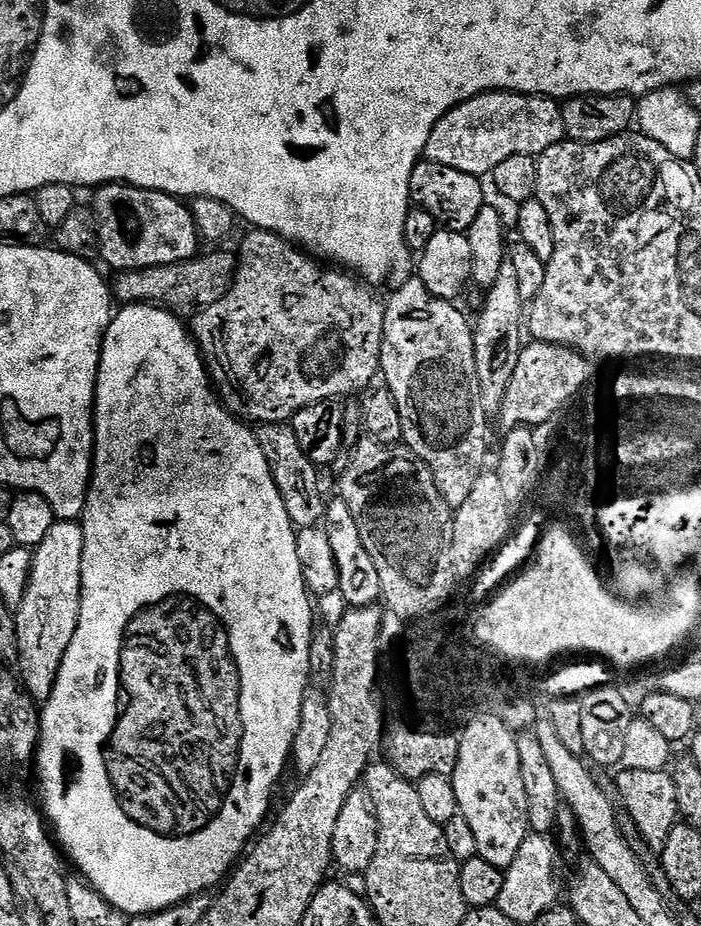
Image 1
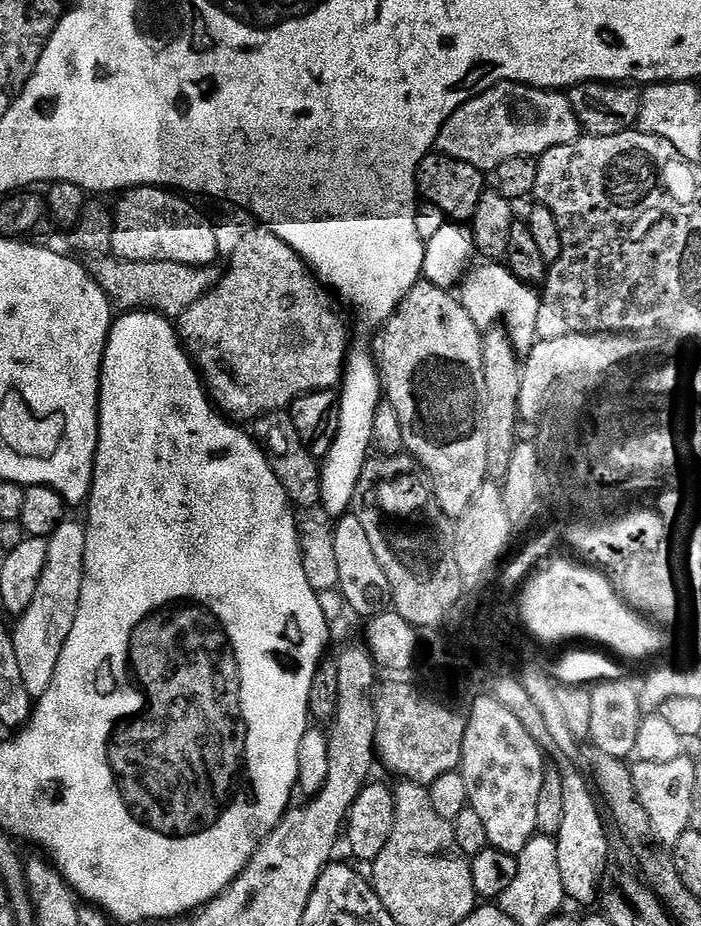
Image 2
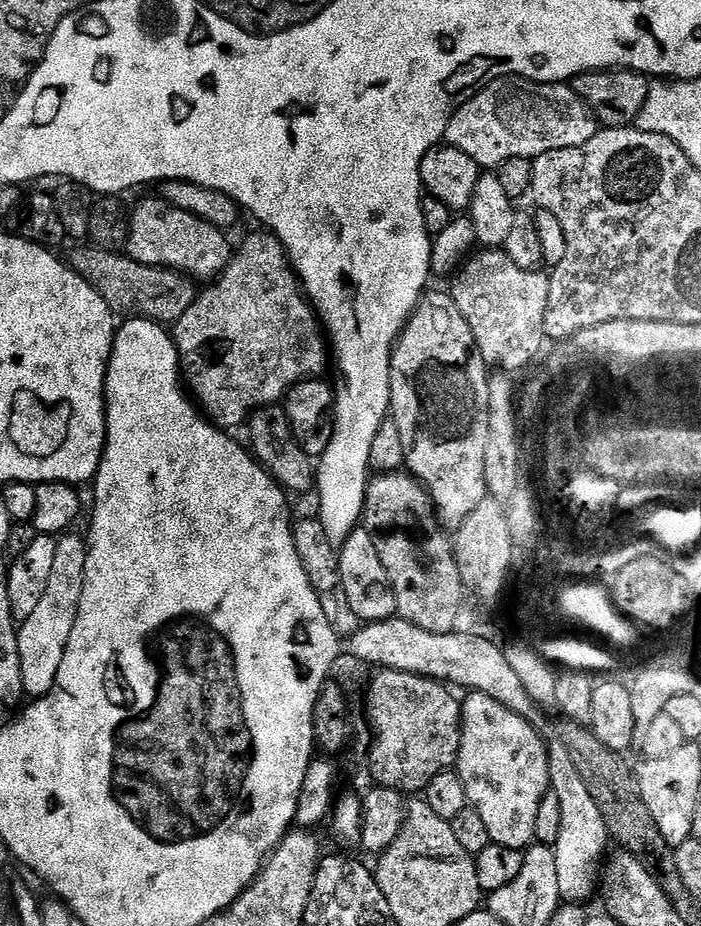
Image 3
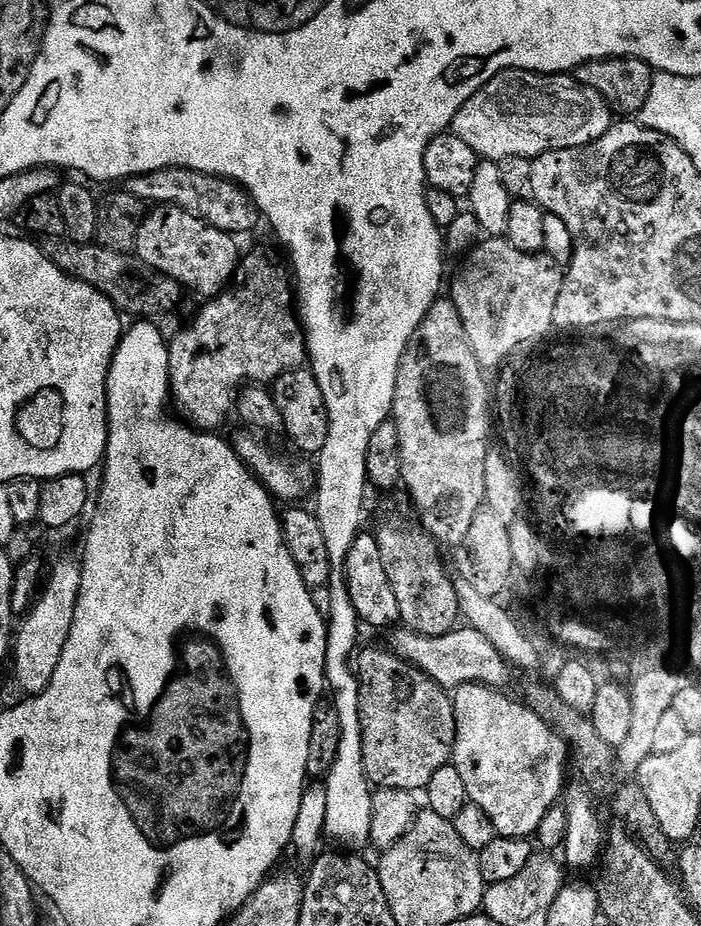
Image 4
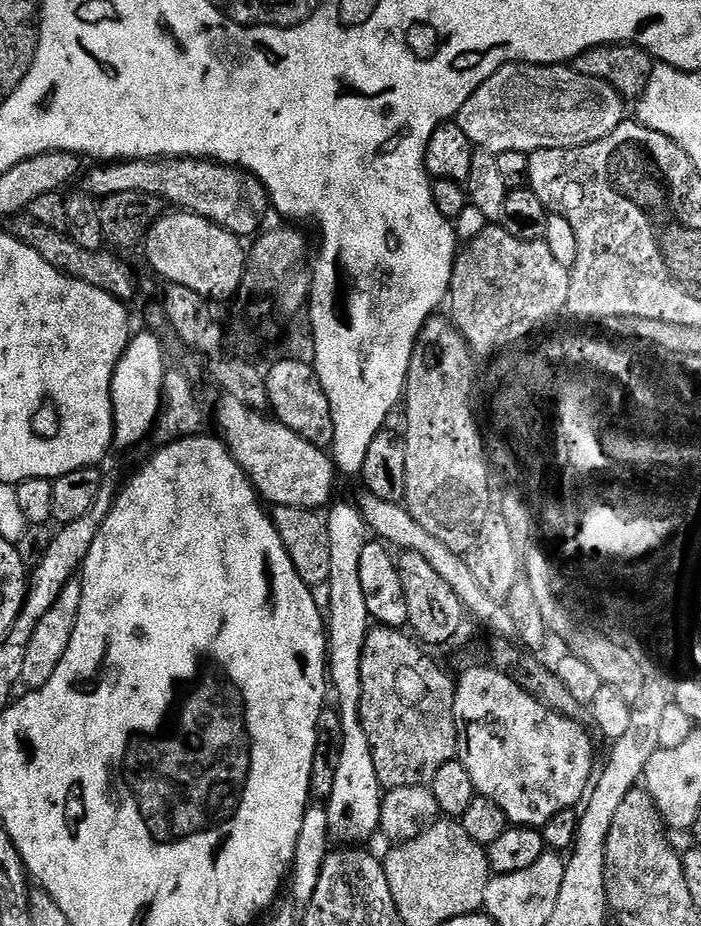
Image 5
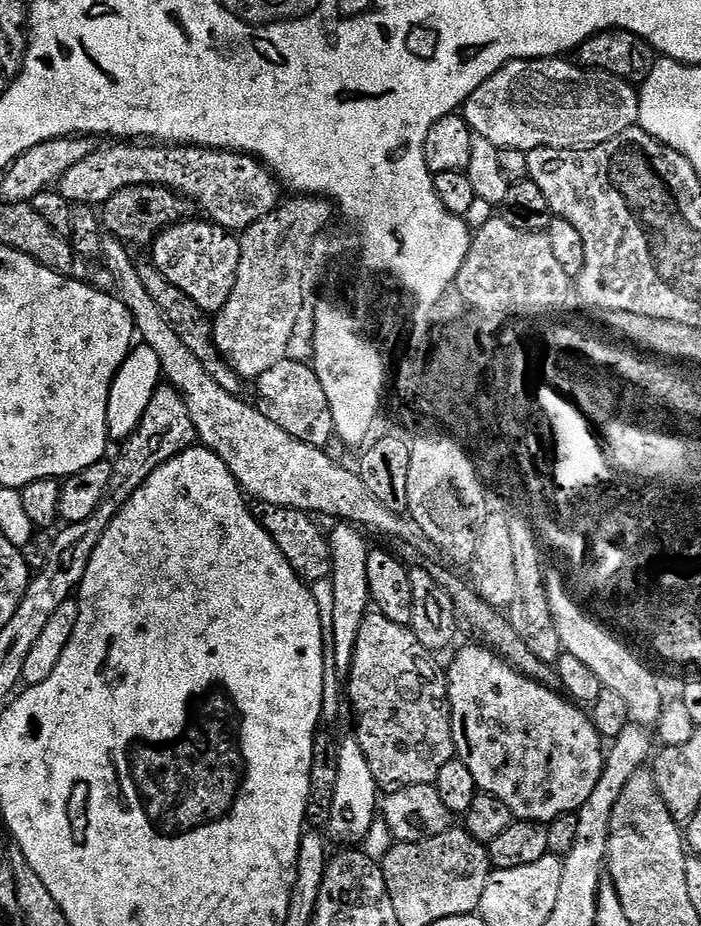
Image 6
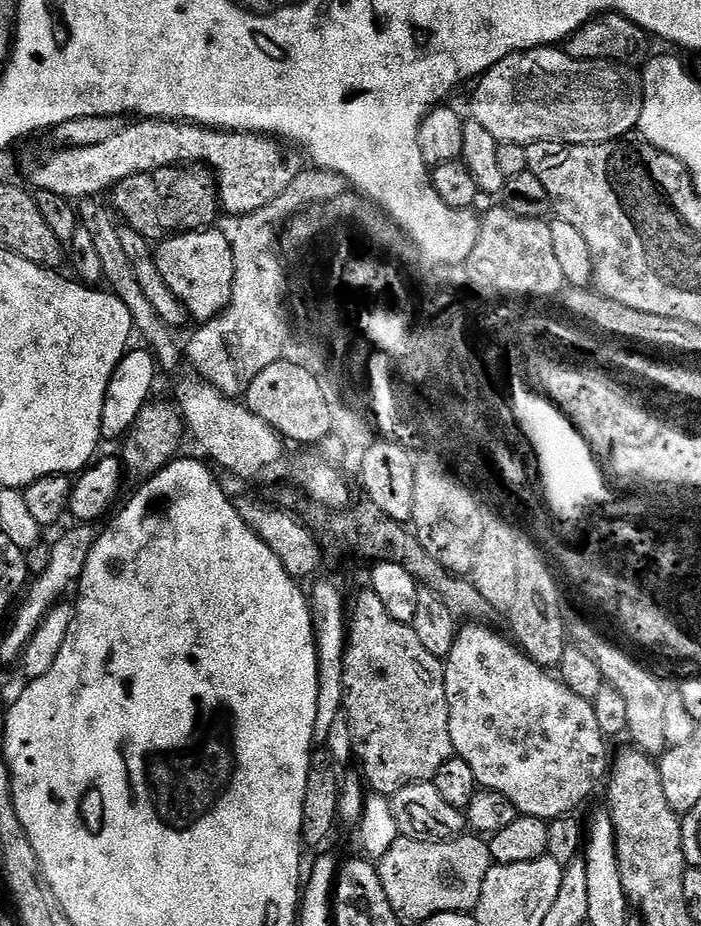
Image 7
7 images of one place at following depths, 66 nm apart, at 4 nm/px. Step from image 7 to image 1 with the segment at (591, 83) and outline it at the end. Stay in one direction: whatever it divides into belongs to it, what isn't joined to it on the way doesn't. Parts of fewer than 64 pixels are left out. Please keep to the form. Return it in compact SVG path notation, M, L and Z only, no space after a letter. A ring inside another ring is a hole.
M484 92L462 102L441 118L430 134L430 142L424 147L424 156L442 162L442 166L454 166L454 170L466 170L466 174L484 178L496 169L498 162L506 162L506 158L514 158L514 154L538 158L550 150L550 146L561 143L565 136L564 110L552 97L527 96L525 92Z

